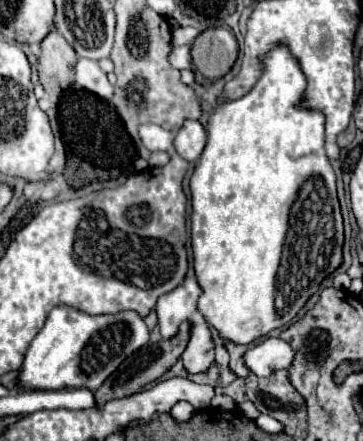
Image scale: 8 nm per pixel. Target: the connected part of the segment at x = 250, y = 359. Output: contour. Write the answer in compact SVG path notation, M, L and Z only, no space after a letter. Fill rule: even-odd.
M265 337L263 343L245 353L245 365L257 377L269 377L275 371L289 371L293 357L295 353L287 341Z

